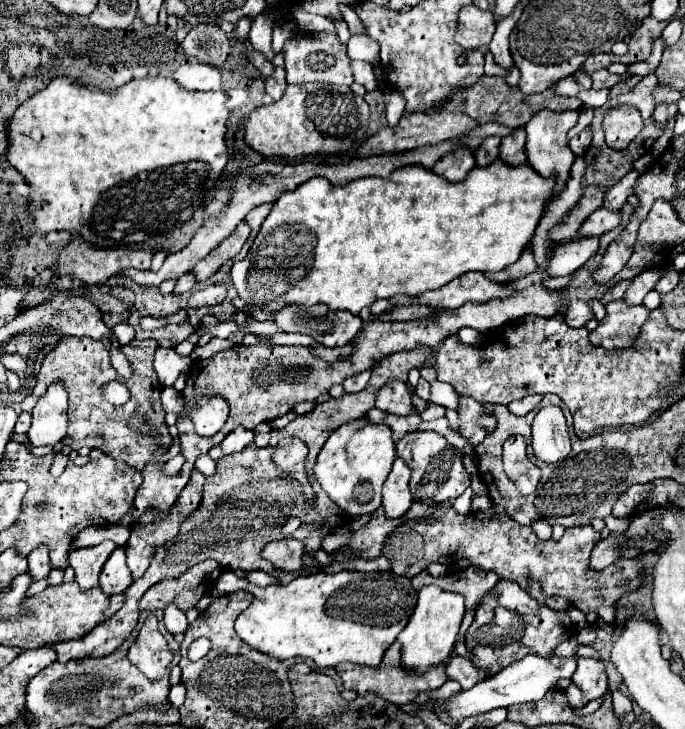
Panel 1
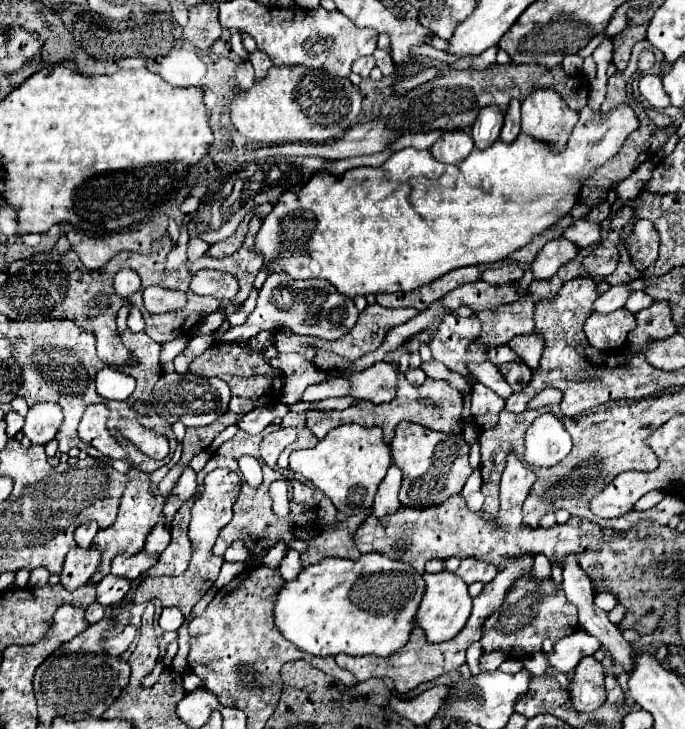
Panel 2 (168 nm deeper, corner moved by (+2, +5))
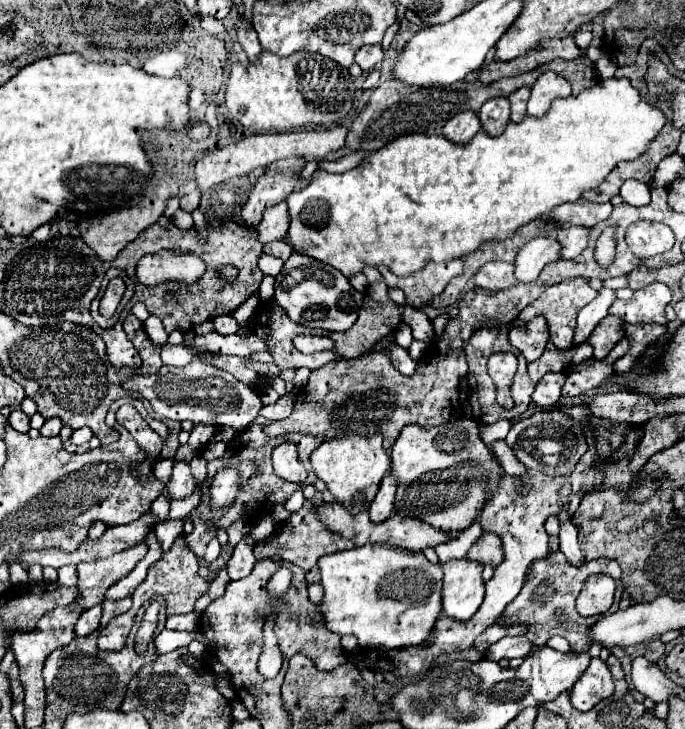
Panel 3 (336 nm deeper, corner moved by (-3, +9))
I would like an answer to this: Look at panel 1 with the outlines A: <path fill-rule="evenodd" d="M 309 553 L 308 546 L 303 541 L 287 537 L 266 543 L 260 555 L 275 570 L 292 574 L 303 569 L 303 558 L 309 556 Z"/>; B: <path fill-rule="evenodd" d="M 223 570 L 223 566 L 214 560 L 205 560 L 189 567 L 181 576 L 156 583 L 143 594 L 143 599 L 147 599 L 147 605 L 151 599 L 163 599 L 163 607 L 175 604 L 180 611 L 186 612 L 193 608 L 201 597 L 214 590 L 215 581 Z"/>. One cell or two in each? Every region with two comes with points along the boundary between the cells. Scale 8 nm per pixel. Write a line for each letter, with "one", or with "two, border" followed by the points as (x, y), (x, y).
A: one
B: one

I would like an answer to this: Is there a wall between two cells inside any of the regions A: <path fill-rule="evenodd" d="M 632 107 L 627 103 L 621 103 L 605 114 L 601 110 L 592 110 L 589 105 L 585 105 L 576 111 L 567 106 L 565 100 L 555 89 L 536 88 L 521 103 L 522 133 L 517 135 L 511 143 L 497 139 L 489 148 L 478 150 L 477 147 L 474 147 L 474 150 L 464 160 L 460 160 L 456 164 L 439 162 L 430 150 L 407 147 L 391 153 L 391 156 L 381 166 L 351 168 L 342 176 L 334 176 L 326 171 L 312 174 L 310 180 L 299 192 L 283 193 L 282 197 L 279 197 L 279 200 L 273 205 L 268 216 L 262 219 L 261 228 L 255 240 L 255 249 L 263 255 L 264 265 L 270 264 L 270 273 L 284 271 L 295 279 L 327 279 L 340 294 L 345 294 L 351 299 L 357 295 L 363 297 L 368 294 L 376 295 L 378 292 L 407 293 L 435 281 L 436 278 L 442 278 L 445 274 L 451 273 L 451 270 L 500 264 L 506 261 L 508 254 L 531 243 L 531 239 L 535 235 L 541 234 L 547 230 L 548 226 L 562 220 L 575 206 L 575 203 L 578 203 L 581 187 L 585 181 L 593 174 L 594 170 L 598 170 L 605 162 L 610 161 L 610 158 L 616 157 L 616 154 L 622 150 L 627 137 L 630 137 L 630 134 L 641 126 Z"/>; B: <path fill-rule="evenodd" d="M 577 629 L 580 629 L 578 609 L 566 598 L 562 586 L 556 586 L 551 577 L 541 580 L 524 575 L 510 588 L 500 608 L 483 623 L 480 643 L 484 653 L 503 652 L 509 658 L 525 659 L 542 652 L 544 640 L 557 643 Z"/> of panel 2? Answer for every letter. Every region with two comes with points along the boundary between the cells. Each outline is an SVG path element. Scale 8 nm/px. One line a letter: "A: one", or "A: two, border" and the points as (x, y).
A: two, border (577, 111), (577, 120), (563, 148), (560, 150), (554, 149), (528, 133), (522, 133)
B: one

